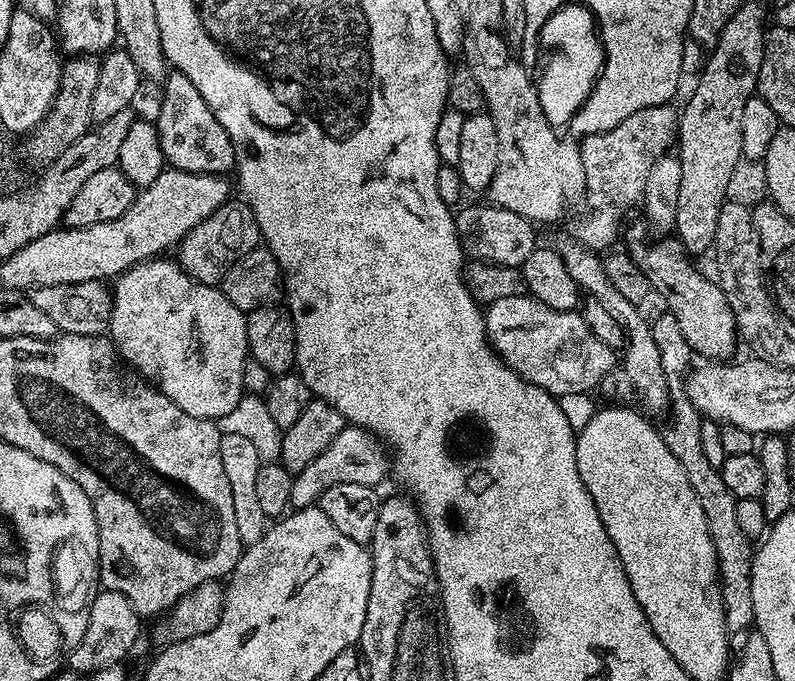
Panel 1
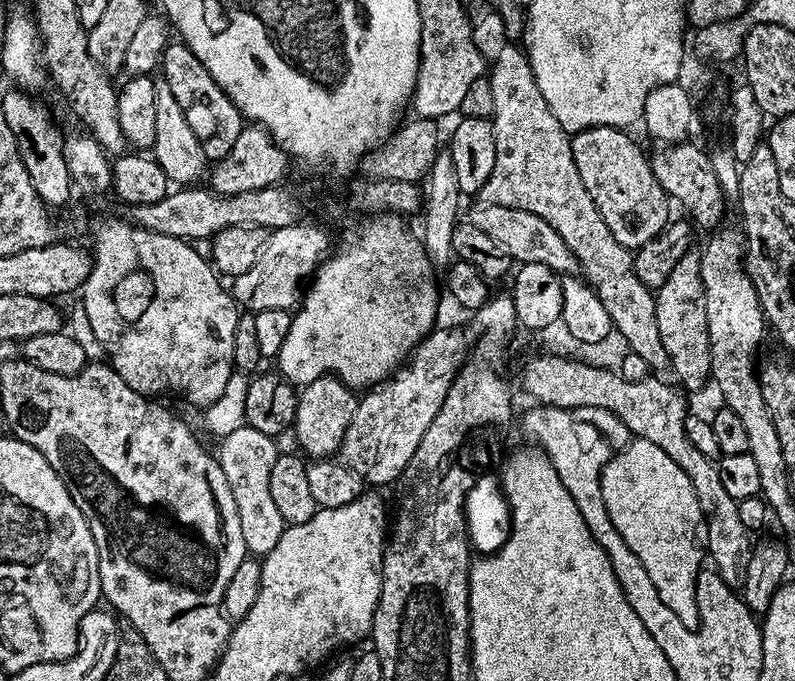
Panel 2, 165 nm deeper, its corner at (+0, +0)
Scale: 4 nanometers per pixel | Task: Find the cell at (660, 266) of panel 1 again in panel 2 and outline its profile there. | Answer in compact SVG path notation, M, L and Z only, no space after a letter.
M587 128L575 133L571 141L578 178L582 178L586 194L590 194L598 214L602 214L602 222L610 226L610 234L617 242L635 250L668 227L670 197L658 178L654 178L649 153L644 153L628 135L618 128Z

